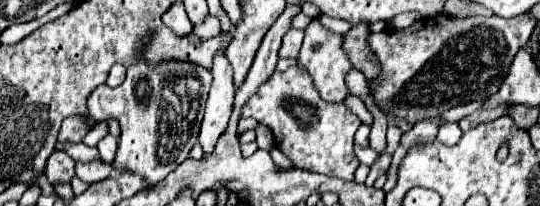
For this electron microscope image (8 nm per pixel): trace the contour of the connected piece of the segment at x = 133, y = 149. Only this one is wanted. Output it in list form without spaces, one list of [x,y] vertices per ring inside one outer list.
[[[137,62],[127,68],[126,77],[117,88],[97,86],[87,98],[87,110],[89,114],[97,110],[97,120],[113,118],[121,124],[121,142],[113,170],[139,174],[149,186],[157,186],[189,156],[197,142],[211,72],[183,62],[163,62],[159,66]]]

